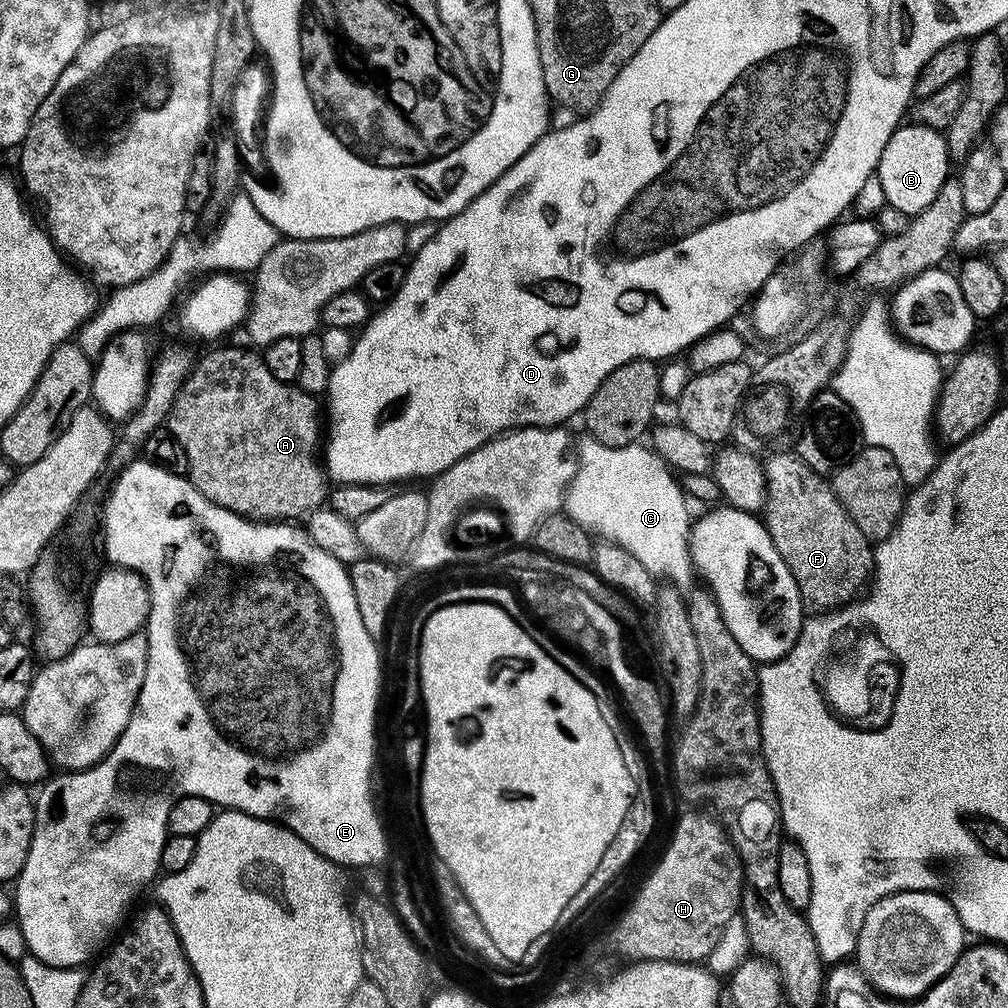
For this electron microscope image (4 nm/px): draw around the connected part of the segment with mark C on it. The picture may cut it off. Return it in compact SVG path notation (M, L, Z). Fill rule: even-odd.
M584 438L581 444L579 441L574 452L576 472L565 491L562 508L571 523L573 520L592 532L601 532L601 537L634 554L652 576L664 576L684 590L694 582L688 551L689 501L681 481L675 480L673 469L651 447L642 445L637 442L625 448L611 448L591 438Z

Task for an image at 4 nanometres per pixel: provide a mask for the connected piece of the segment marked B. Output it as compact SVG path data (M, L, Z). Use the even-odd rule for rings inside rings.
M908 122L897 128L890 142L886 142L886 150L882 150L882 158L874 174L880 180L886 203L902 210L911 218L926 210L930 202L934 202L934 197L950 178L948 164L950 165L950 157L945 133Z

